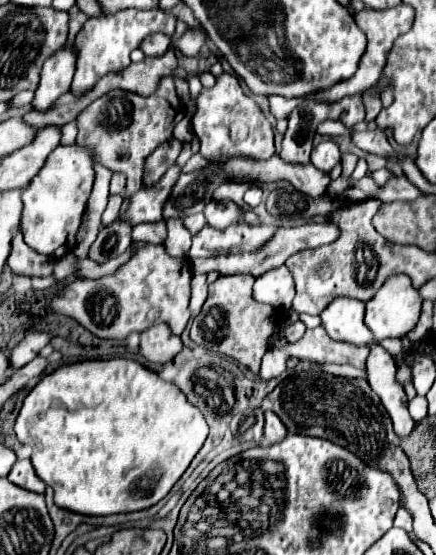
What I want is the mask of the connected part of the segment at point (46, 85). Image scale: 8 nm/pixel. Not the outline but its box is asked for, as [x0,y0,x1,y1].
[33,48,75,110]

